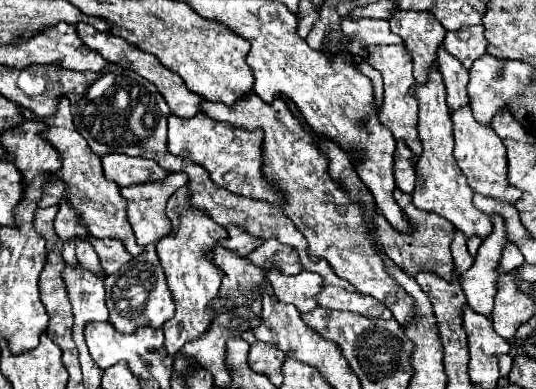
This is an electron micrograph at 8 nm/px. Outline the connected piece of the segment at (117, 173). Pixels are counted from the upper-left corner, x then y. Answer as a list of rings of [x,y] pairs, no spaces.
[[[111,153],[101,157],[101,161],[105,177],[119,183],[119,187],[161,181],[169,175],[169,171],[161,169],[155,161],[143,157],[127,157],[121,153]]]

